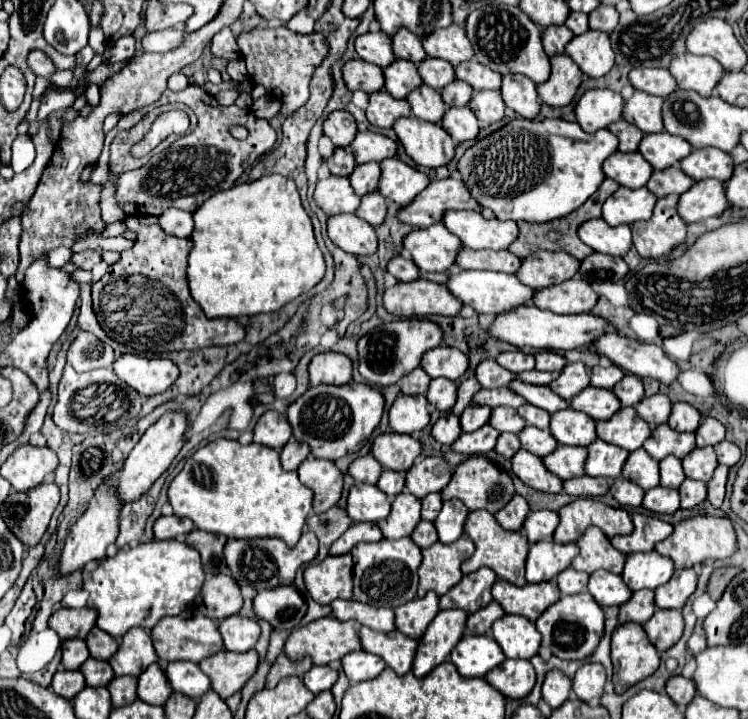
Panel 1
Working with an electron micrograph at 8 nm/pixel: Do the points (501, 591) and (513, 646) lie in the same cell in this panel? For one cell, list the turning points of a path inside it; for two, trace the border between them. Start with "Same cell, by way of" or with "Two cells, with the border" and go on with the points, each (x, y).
Two cells, with the border (505, 614), (525, 616), (525, 619), (531, 620), (533, 623), (535, 623)

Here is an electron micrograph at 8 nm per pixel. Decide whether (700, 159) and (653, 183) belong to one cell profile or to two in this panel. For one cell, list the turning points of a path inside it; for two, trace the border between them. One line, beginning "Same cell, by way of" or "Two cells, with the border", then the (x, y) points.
Two cells, with the border (679, 167), (688, 176), (690, 176), (690, 178), (692, 178), (692, 180), (694, 180), (695, 183)

